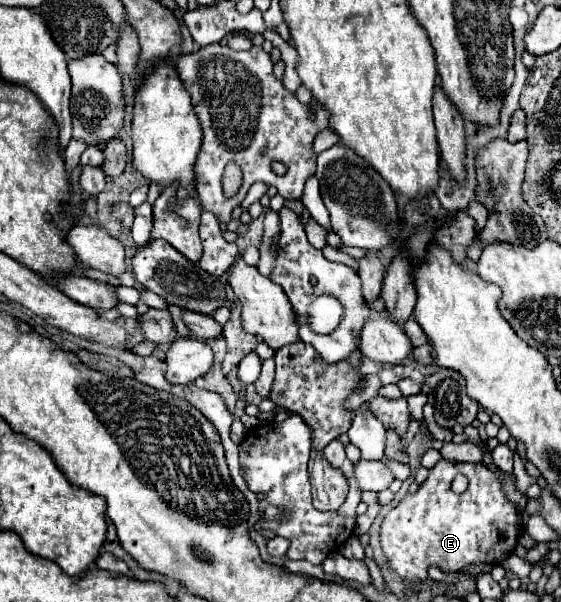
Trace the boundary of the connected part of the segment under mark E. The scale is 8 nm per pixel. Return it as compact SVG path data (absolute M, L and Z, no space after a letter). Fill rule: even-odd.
M440 458L436 466L430 470L428 478L420 484L420 488L414 494L406 494L398 506L394 506L382 520L380 526L380 546L384 550L384 556L388 560L388 566L408 584L420 584L426 582L428 568L438 566L444 574L462 572L464 566L476 566L476 564L502 564L518 544L518 538L522 536L524 526L520 524L520 512L514 506L514 502L508 500L508 496L502 490L502 484L498 482L496 474L486 468L482 462L450 462L446 458ZM456 474L464 474L468 478L468 488L462 494L452 492L450 484Z

